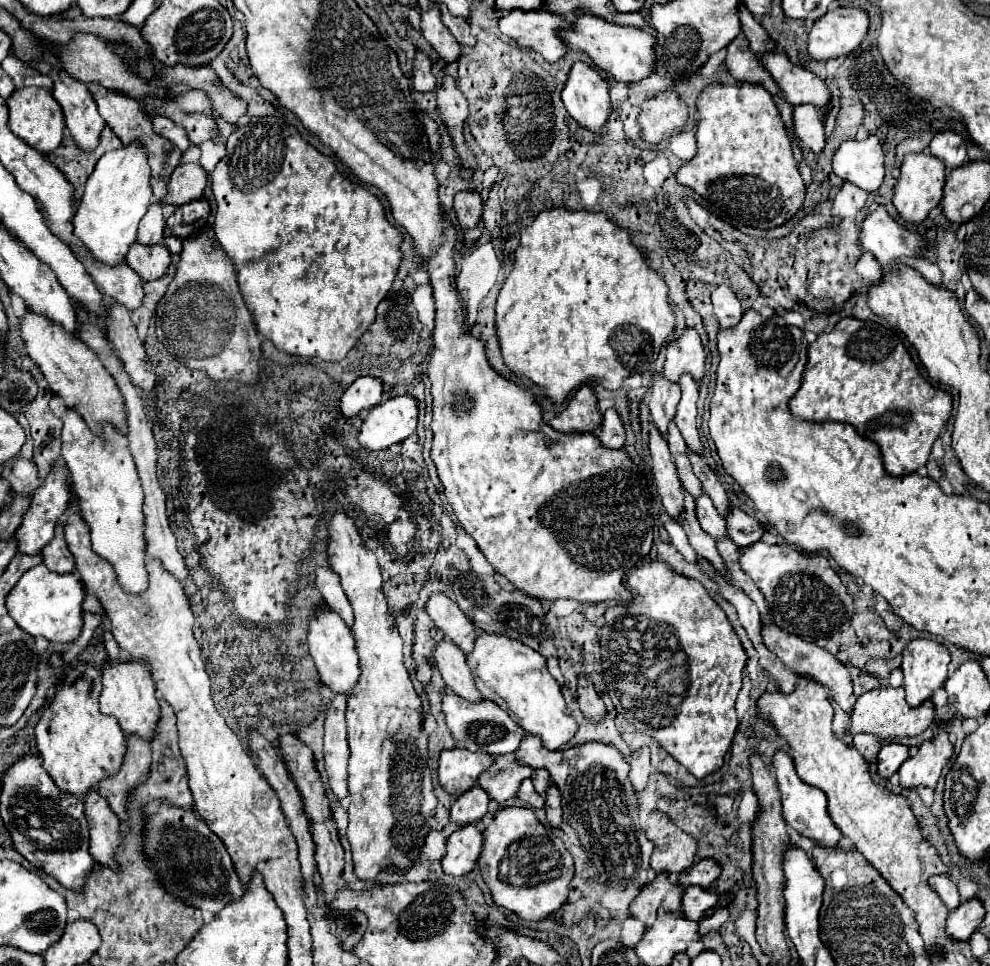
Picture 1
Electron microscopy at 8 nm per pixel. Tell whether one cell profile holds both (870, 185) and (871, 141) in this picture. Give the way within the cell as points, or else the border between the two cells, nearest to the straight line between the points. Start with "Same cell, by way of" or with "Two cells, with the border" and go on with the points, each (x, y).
Same cell, by way of (870, 171)

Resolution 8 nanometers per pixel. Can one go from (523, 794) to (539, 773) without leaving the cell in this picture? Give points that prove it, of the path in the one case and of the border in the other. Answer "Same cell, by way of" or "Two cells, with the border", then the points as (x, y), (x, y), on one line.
Two cells, with the border (530, 778), (532, 779), (536, 792), (545, 797)

